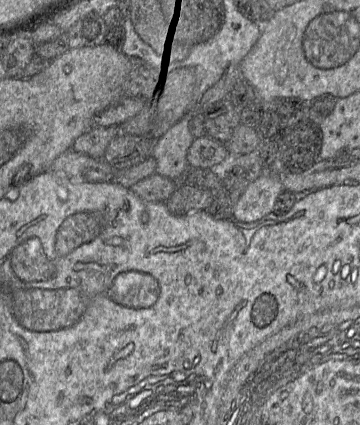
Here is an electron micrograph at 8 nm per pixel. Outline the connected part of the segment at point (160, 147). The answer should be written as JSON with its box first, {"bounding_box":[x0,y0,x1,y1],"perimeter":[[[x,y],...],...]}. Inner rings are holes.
{"bounding_box":[152,112,194,181],"perimeter":[[[189,112],[166,133],[154,141],[152,156],[156,161],[156,172],[173,181],[181,181],[189,170],[187,153],[194,141],[190,132]]]}

